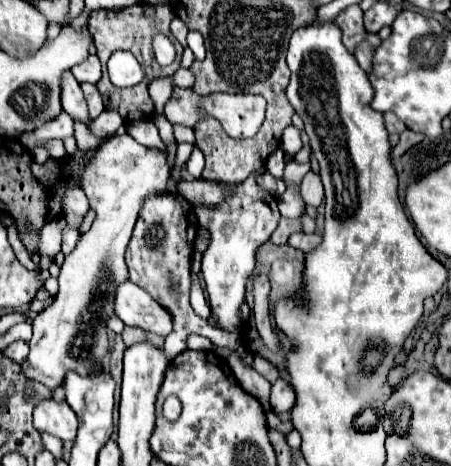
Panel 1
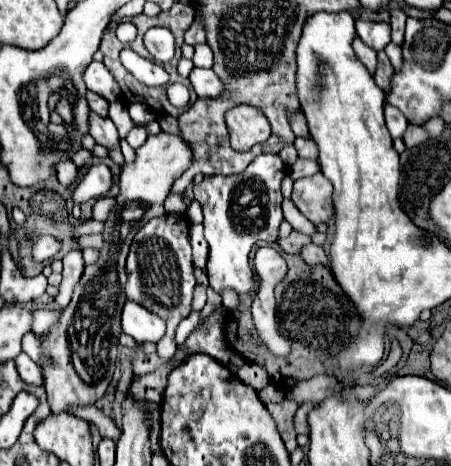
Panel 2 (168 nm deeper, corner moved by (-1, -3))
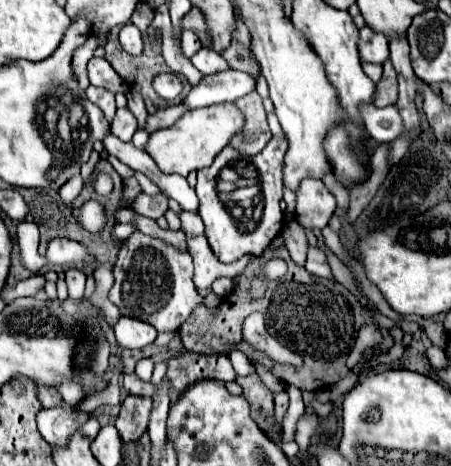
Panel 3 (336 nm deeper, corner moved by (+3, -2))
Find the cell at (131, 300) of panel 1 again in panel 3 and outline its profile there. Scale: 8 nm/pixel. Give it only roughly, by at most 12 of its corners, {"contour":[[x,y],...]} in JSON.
{"contour":[[120,317],[116,341],[126,349],[154,343],[156,331],[138,319]]}

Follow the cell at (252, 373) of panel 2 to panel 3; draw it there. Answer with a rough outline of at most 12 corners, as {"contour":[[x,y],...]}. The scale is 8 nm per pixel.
{"contour":[[258,375],[236,377],[252,419],[276,445],[282,429],[274,419],[274,395]]}

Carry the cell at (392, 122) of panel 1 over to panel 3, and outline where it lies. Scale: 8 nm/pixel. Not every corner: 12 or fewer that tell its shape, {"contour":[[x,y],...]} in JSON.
{"contour":[[360,107],[370,137],[388,143],[402,133],[398,107]]}

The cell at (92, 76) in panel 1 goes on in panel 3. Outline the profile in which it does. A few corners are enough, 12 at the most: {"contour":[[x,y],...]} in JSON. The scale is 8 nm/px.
{"contour":[[102,57],[90,59],[88,77],[94,87],[124,89],[124,81]]}

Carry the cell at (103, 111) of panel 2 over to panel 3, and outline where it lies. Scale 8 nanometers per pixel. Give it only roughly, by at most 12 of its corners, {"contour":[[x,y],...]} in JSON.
{"contour":[[92,87],[86,97],[114,119],[116,103],[112,91]]}

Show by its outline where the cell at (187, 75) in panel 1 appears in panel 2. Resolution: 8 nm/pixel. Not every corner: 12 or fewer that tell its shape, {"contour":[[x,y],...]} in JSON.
{"contour":[[194,68],[192,86],[198,96],[214,98],[224,92],[220,78],[212,70]]}

